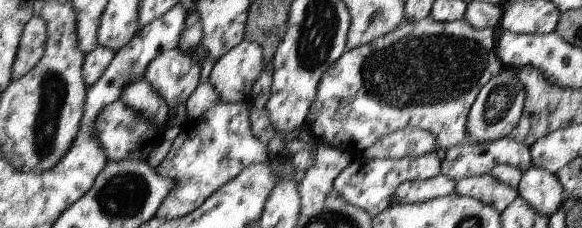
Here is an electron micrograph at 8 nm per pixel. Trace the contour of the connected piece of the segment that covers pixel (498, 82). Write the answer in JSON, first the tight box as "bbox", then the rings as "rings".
{"bbox":[466,68,526,142],"rings":[[[504,68],[501,74],[490,79],[482,87],[481,93],[477,96],[466,125],[469,129],[468,136],[480,142],[492,142],[506,138],[520,123],[525,103],[526,91],[524,91],[523,83],[518,81],[512,68]]]}

